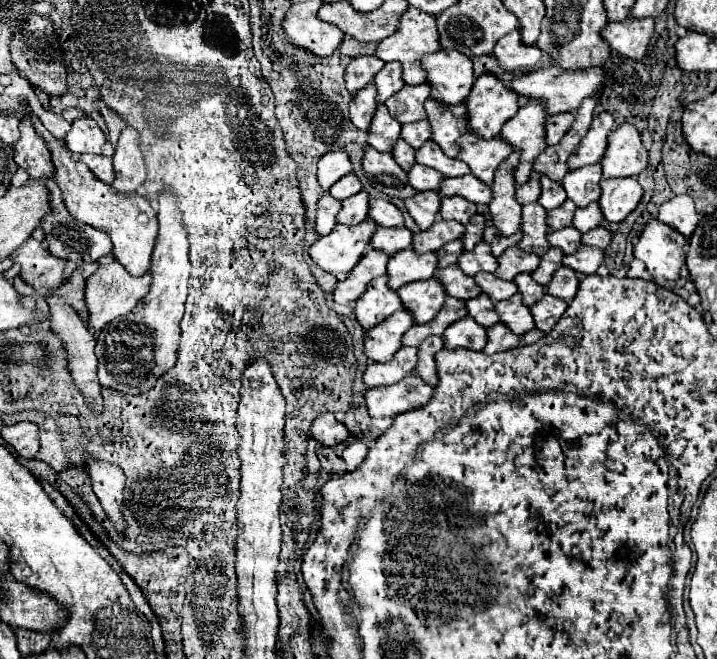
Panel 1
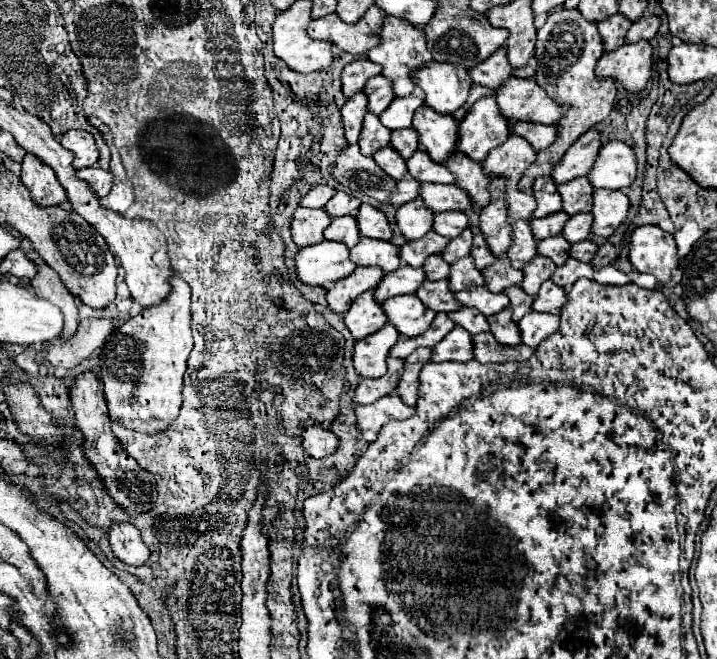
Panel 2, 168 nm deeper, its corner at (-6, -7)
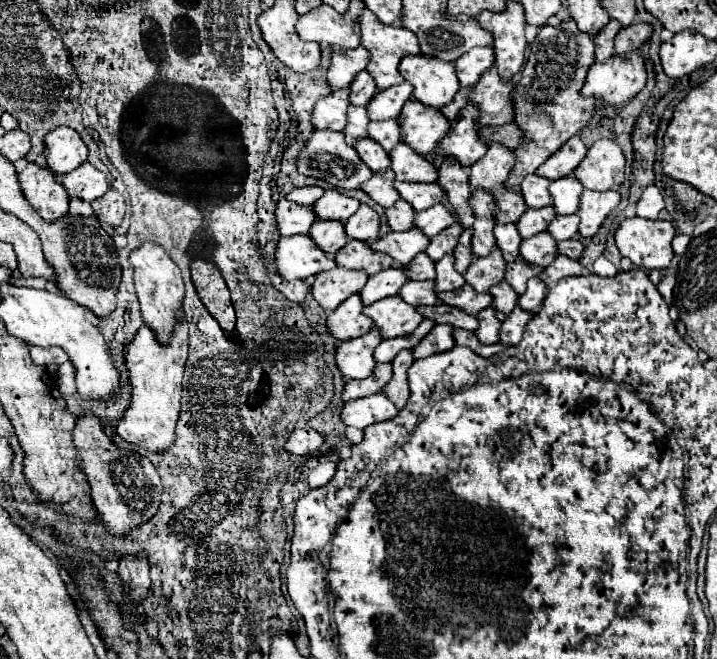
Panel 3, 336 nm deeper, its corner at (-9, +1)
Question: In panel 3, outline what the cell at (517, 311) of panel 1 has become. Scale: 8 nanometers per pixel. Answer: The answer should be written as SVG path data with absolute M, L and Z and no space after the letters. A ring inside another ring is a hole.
M486 308L482 312L476 314L478 318L478 328L476 328L476 336L480 340L480 344L496 344L498 342L498 328L500 328L500 320L494 318L494 308Z

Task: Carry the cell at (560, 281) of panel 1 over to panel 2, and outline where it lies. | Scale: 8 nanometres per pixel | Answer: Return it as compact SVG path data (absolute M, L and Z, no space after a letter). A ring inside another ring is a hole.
M547 280L547 282L543 282L543 288L539 290L539 294L537 294L535 302L533 302L533 310L559 314L565 304L567 304L565 288L553 284L553 280Z

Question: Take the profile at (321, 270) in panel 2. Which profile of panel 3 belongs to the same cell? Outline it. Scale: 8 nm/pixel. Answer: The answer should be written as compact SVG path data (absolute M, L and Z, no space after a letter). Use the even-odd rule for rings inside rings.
M306 234L282 236L276 244L276 272L284 280L306 280L316 272L336 268L334 260L328 258Z

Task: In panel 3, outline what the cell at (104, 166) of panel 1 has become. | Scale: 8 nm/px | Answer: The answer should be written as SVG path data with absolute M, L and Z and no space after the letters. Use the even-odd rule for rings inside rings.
M86 162L70 174L64 174L62 186L66 188L70 198L80 198L86 202L92 202L110 190L106 176Z

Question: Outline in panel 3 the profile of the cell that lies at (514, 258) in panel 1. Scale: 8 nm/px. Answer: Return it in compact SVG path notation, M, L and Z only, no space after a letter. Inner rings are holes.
M494 248L488 256L476 258L470 262L468 270L464 272L464 280L476 292L486 292L490 286L504 280L504 266L506 266L506 262L502 260L502 252L498 252L498 248Z

